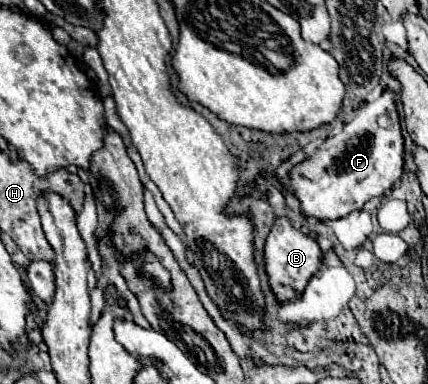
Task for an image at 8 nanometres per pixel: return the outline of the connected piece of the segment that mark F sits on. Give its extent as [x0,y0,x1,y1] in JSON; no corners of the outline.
[282,89,404,221]

